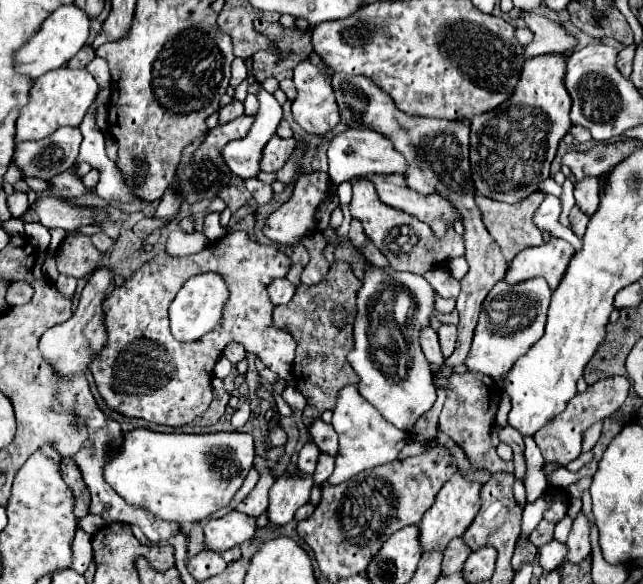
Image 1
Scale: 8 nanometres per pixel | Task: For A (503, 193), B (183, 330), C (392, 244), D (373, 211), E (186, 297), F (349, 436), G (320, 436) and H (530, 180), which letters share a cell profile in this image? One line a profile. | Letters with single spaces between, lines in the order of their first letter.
A H
B E
C D
F
G

